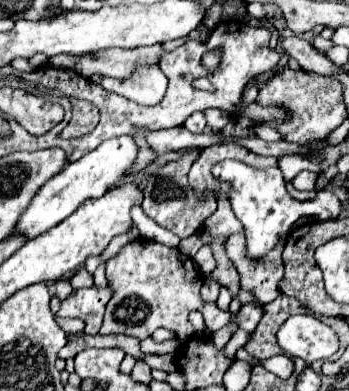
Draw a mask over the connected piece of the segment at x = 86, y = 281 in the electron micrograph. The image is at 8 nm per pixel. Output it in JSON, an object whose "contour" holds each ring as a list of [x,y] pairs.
{"contour":[[[82,268],[82,270],[78,270],[78,272],[70,278],[70,284],[72,284],[74,290],[78,290],[78,288],[90,288],[94,282],[92,282],[92,276],[86,272],[86,268]]]}

